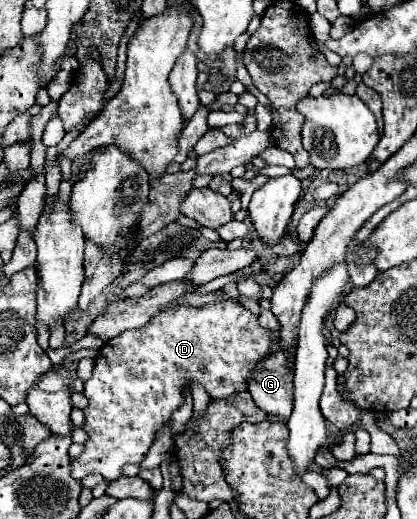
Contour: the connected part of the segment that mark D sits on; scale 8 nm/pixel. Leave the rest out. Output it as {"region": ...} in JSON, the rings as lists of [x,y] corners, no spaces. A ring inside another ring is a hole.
{"region":[[[232,298],[200,308],[178,306],[174,310],[164,310],[146,326],[124,330],[116,338],[108,340],[96,356],[92,378],[84,384],[88,406],[84,408],[82,428],[88,434],[88,440],[84,444],[84,452],[78,458],[72,458],[72,478],[82,480],[92,472],[100,472],[106,482],[118,480],[124,464],[142,462],[154,442],[156,432],[166,426],[172,412],[184,402],[184,390],[190,388],[192,380],[200,382],[210,398],[228,398],[242,392],[246,390],[246,378],[250,376],[252,366],[270,354],[272,344],[272,334],[260,328],[256,318]]]}

